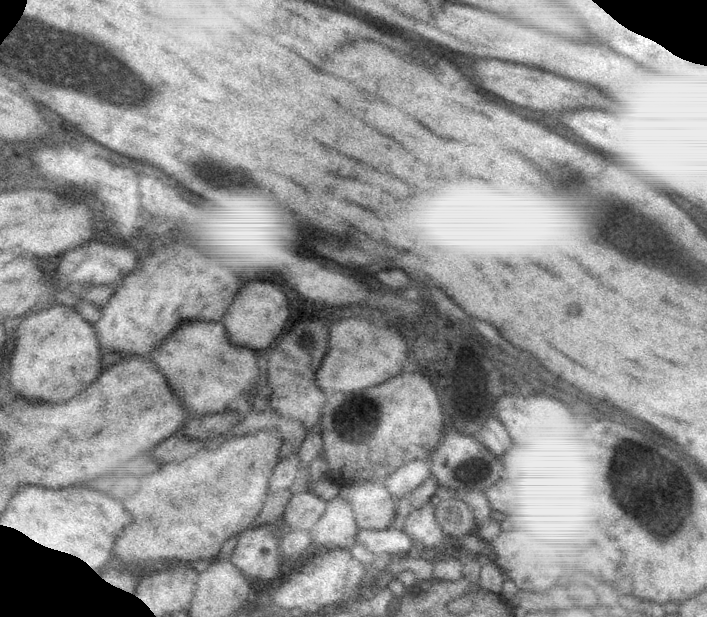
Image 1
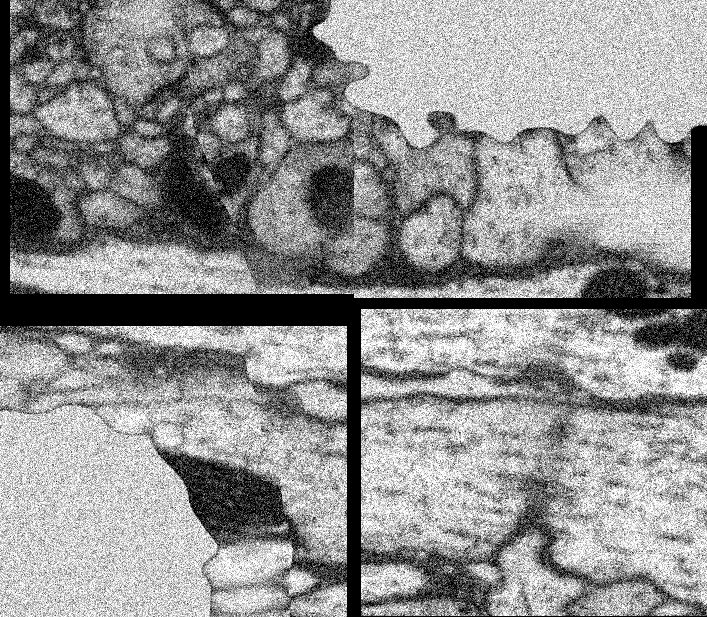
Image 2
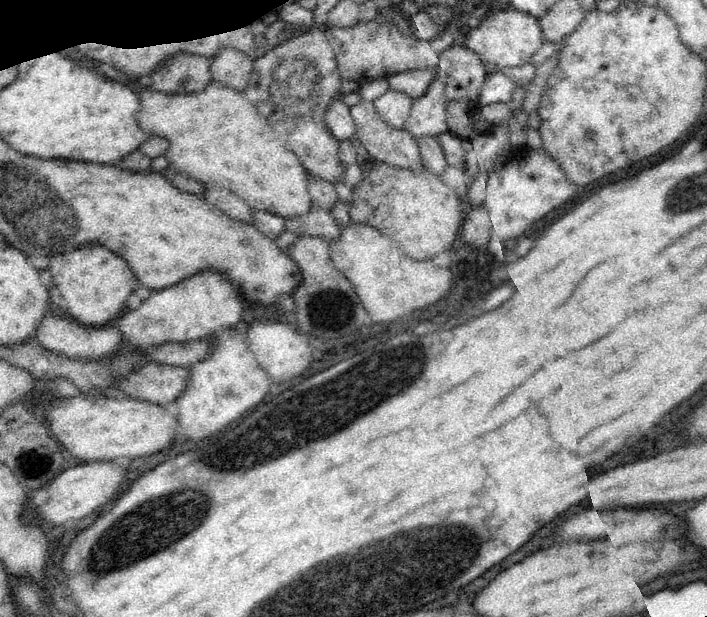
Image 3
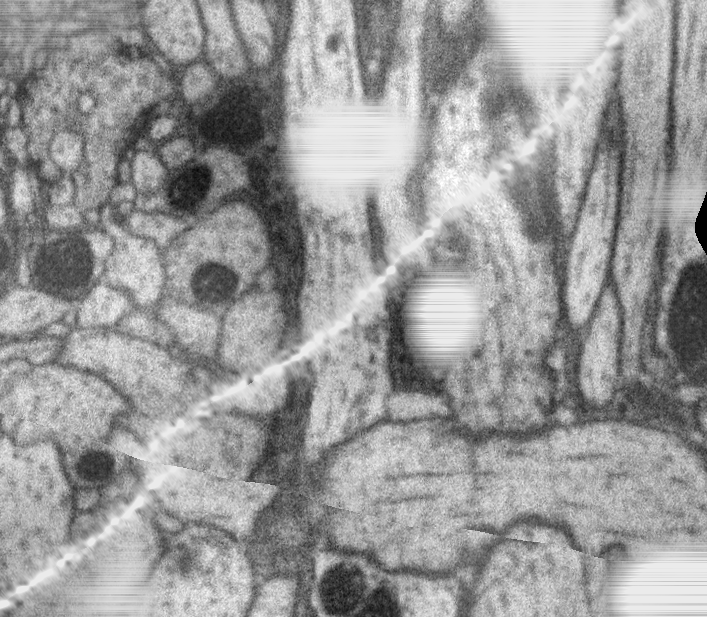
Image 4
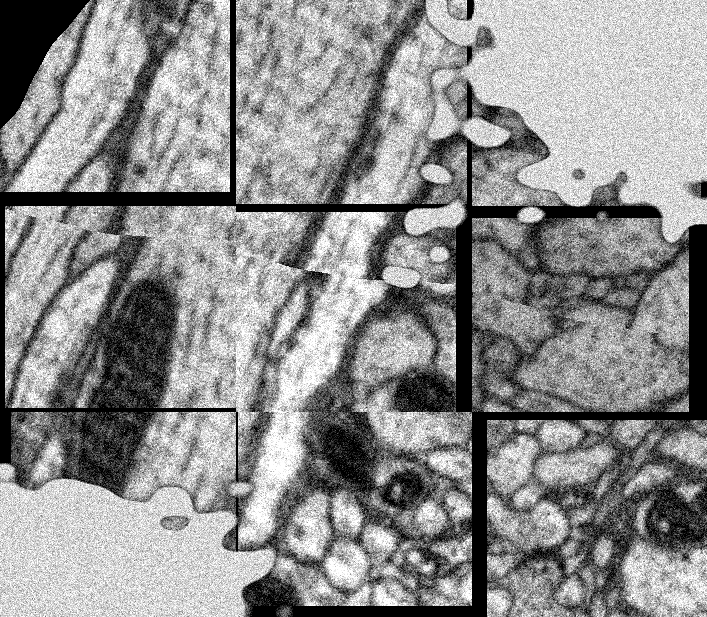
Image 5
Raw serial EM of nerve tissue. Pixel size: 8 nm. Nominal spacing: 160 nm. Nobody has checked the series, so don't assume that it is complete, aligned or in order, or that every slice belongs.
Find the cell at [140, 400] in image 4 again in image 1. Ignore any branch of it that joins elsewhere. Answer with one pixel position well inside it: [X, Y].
[206, 371]

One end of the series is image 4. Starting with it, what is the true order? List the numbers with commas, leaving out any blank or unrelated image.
4, 2, 5, 1, 3

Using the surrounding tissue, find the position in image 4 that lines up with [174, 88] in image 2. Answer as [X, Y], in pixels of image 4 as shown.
[142, 121]

